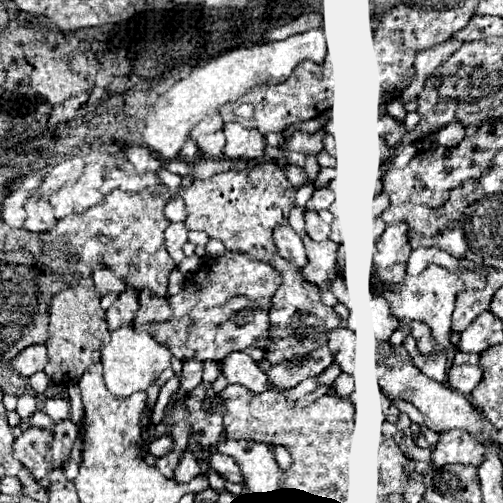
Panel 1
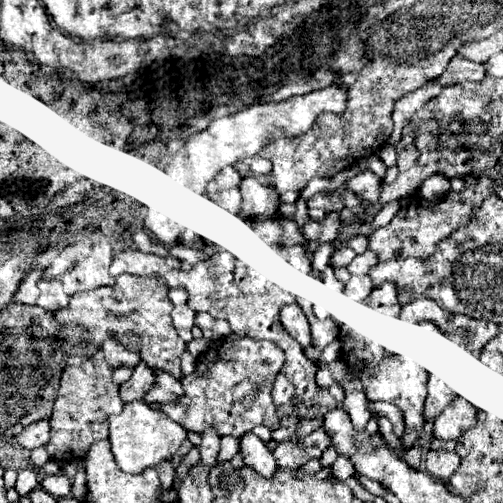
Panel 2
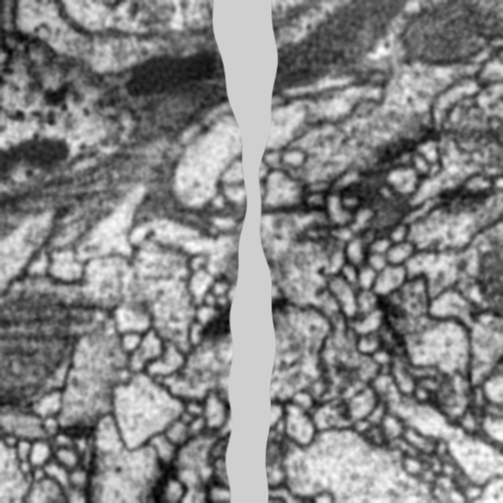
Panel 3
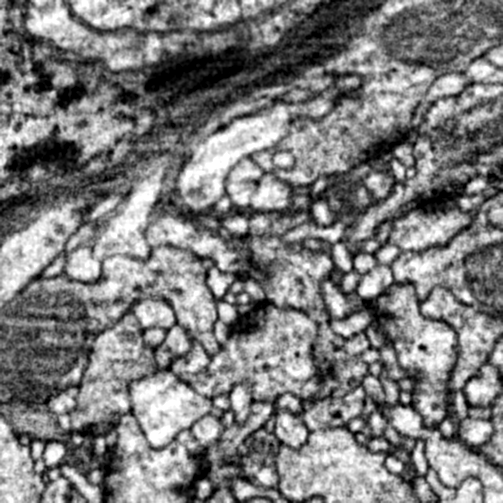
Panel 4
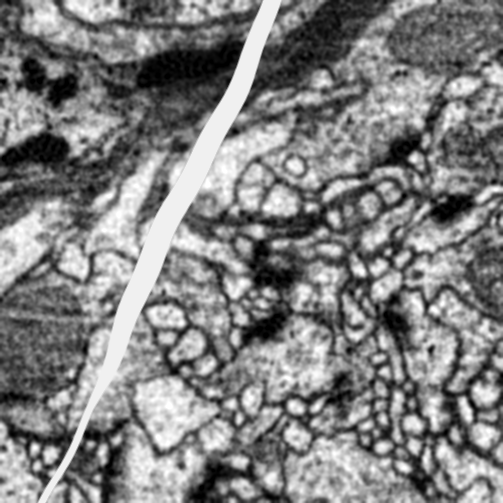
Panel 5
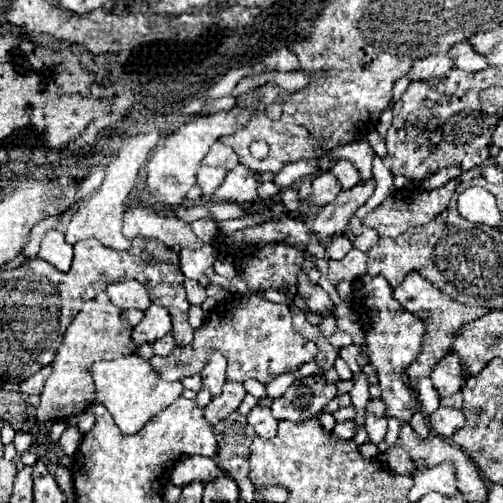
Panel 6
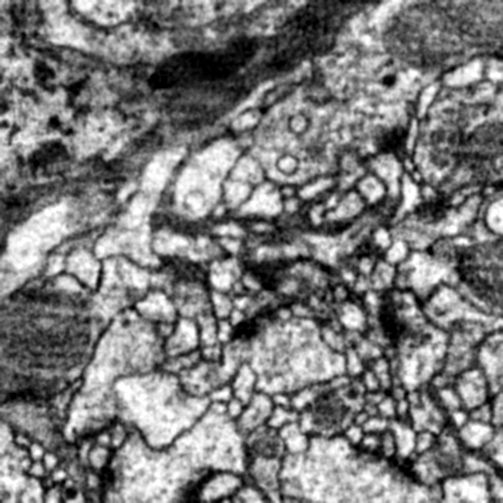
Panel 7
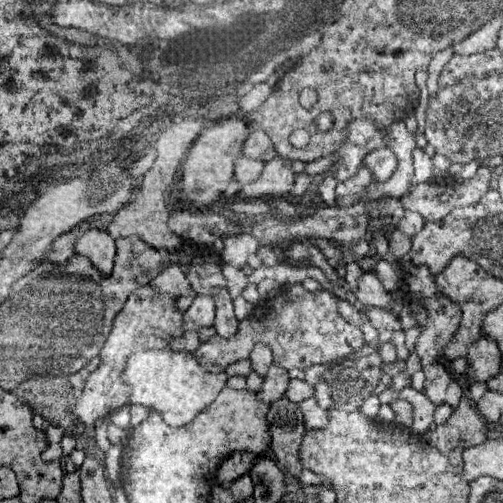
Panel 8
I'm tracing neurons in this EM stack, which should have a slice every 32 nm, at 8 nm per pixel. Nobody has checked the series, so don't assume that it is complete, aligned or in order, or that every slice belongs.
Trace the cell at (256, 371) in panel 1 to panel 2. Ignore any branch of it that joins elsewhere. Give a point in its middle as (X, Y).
(254, 452)

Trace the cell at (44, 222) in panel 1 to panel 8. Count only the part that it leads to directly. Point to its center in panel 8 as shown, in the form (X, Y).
(98, 245)

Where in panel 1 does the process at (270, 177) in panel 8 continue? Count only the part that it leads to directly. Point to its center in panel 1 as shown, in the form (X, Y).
(241, 143)

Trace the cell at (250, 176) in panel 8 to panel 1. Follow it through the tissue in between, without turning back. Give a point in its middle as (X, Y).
(214, 146)

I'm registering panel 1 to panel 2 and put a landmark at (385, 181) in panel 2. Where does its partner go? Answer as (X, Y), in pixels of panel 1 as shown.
(403, 127)

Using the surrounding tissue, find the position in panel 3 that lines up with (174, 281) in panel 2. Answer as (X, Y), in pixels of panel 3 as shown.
(198, 246)

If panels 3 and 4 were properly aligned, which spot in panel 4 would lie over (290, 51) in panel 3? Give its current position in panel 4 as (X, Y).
(265, 53)

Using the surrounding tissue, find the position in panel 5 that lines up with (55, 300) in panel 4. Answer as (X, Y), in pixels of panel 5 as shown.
(47, 297)

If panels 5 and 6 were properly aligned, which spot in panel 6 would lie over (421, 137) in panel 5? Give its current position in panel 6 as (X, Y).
(382, 119)

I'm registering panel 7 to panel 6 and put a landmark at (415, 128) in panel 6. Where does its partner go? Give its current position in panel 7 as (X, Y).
(441, 141)

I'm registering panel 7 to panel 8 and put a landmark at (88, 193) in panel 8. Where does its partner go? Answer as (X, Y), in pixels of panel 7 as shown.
(76, 213)

